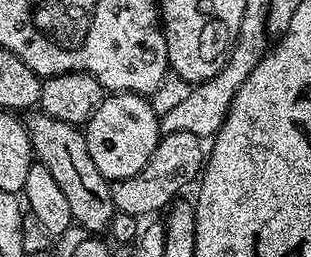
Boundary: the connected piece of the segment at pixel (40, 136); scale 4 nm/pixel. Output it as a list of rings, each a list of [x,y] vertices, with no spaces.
[[[40,110],[34,111],[30,116],[33,117],[28,117],[27,127],[36,163],[51,170],[51,178],[55,178],[59,190],[63,190],[63,195],[71,206],[74,221],[89,231],[86,233],[104,233],[115,211],[111,202],[110,181],[103,174],[99,174],[95,162],[91,162],[91,154],[87,154],[84,131],[78,125],[59,122],[59,118],[51,118]]]

